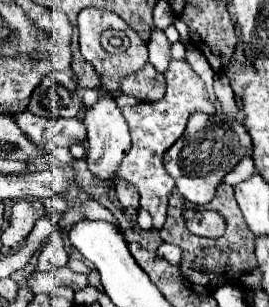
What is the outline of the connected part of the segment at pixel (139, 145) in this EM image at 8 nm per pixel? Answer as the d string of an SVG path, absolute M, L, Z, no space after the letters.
M171 58L169 68L165 72L165 80L167 80L167 92L159 102L135 104L135 106L121 108L123 118L127 120L129 132L131 132L131 150L127 152L127 156L123 158L123 162L119 164L119 168L113 176L113 180L125 180L137 188L137 192L141 196L141 208L145 208L153 216L153 226L157 230L161 230L161 226L165 224L167 200L175 186L174 180L171 180L171 176L163 168L163 152L169 150L183 136L189 116L193 112L215 114L213 102L203 98L205 84L193 72L187 58L183 58L183 60Z

